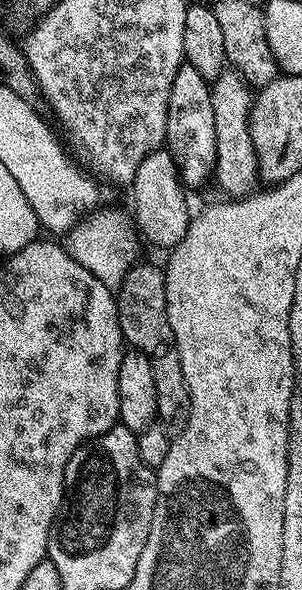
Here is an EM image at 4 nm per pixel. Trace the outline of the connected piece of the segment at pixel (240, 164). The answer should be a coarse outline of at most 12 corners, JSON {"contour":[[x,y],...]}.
{"contour":[[231,69],[211,83],[214,182],[225,195],[257,185],[248,131],[253,95]]}

